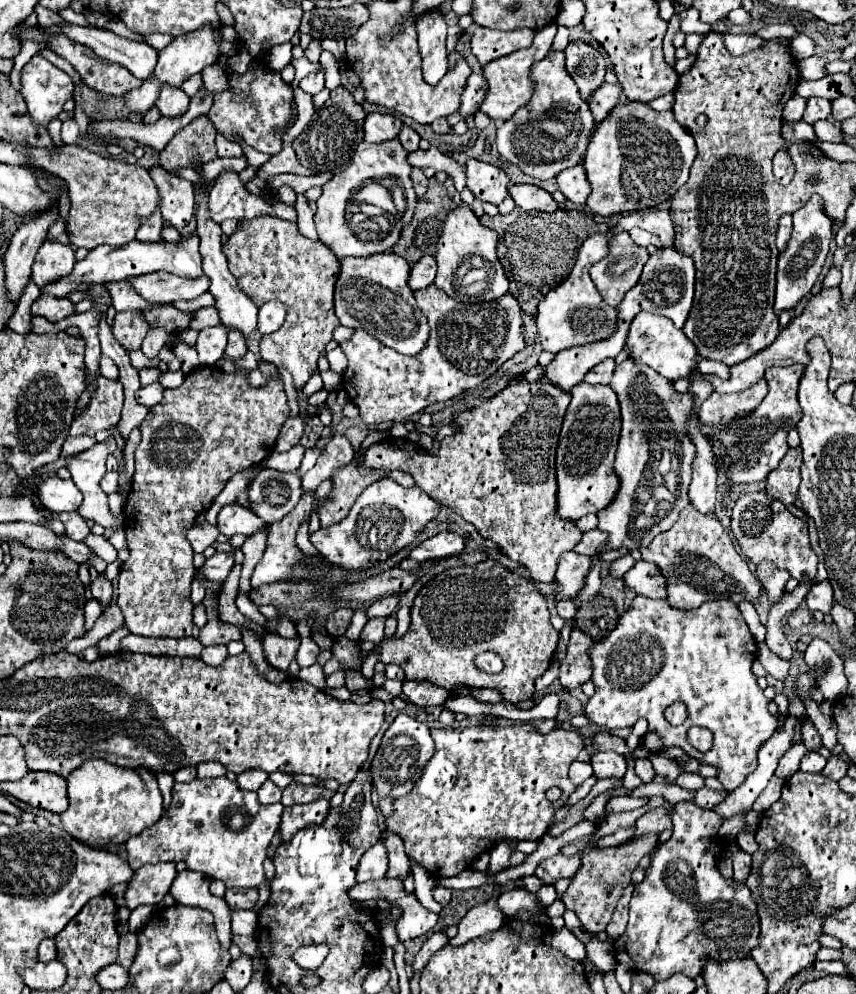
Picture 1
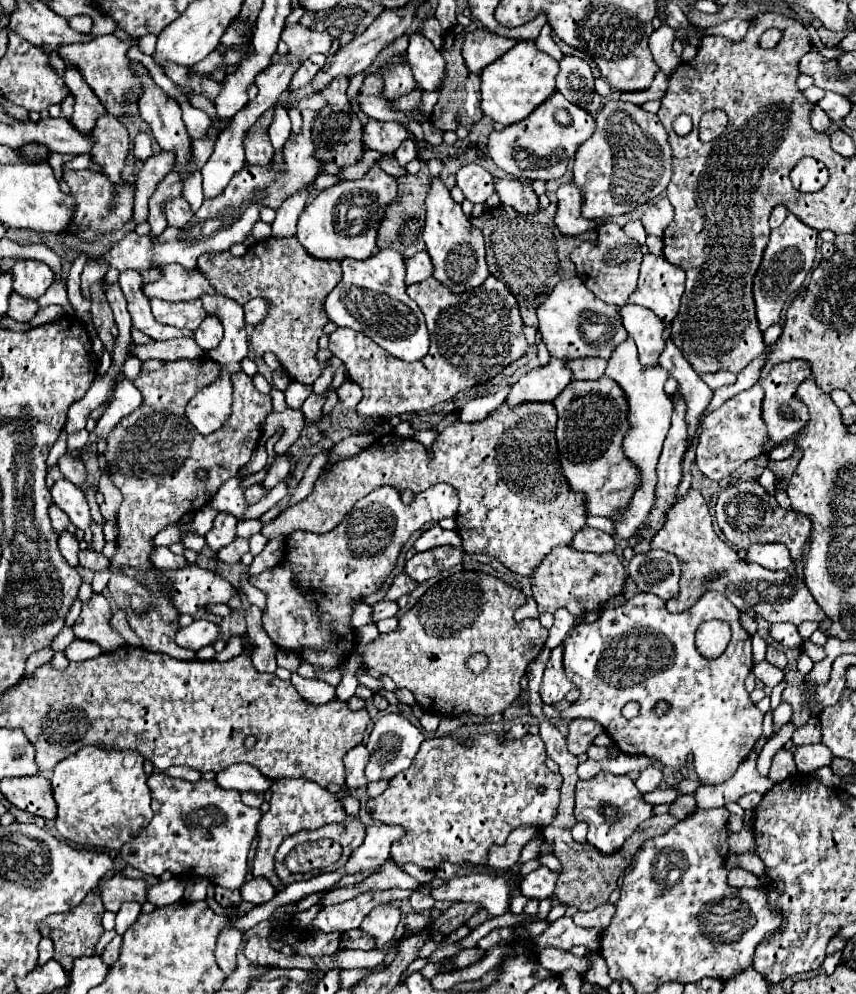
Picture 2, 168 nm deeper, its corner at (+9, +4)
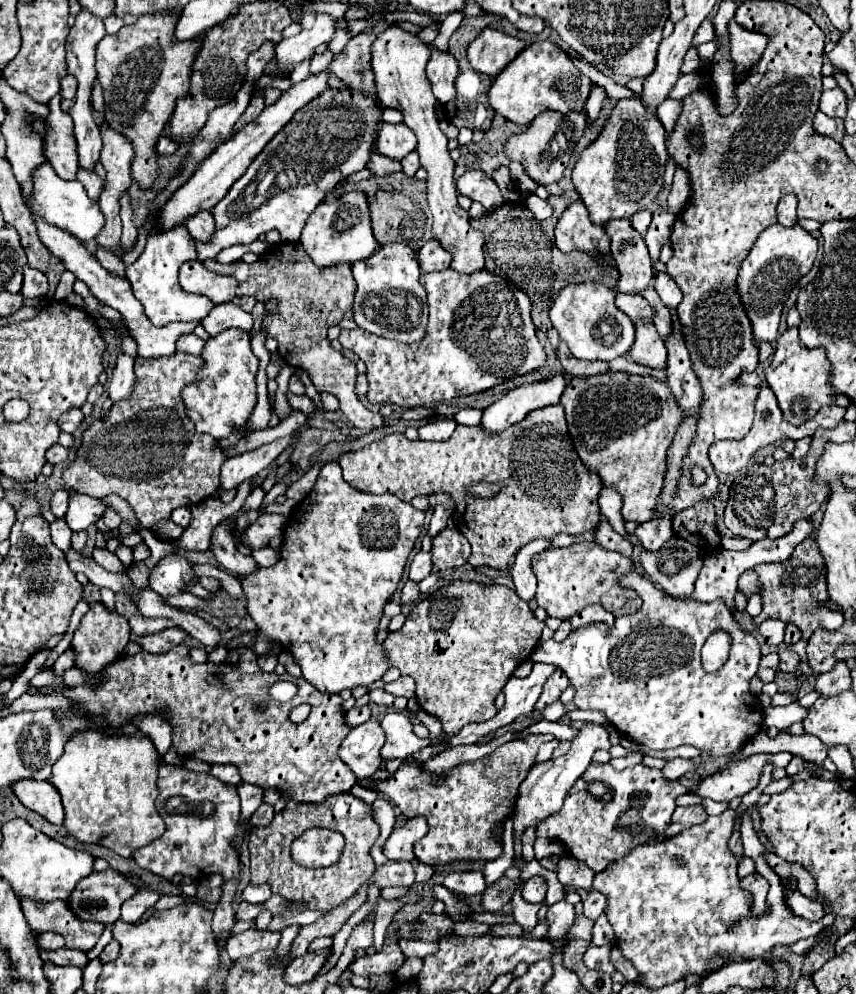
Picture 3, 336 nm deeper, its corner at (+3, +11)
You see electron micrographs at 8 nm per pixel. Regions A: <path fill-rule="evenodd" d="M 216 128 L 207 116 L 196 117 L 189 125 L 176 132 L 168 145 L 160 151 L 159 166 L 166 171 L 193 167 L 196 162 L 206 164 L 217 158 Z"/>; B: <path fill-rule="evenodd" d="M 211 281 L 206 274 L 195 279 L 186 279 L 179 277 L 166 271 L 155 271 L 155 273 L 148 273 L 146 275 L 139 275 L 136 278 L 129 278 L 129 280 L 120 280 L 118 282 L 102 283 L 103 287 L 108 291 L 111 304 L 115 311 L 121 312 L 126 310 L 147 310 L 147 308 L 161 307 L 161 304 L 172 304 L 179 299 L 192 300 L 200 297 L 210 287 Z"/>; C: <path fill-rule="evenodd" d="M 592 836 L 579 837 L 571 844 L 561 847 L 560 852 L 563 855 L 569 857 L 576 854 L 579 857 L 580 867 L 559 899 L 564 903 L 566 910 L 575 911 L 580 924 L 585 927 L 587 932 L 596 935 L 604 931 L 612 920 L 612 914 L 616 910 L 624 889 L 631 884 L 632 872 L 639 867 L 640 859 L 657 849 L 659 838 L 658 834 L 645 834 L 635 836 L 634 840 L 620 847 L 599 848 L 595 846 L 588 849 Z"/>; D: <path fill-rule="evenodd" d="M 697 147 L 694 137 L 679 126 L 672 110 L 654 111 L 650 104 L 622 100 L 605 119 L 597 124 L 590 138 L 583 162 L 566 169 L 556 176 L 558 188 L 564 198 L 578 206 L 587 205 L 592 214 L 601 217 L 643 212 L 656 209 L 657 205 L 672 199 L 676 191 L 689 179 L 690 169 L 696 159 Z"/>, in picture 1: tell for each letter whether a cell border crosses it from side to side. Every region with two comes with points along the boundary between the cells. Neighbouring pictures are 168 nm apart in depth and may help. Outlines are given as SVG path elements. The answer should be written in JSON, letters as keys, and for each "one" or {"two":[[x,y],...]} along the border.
{"A":"one","B":{"two":[[128,280],[130,285],[143,298],[160,304]]},"C":"one","D":{"two":[[583,162],[582,165],[590,186],[590,192],[585,203]]}}

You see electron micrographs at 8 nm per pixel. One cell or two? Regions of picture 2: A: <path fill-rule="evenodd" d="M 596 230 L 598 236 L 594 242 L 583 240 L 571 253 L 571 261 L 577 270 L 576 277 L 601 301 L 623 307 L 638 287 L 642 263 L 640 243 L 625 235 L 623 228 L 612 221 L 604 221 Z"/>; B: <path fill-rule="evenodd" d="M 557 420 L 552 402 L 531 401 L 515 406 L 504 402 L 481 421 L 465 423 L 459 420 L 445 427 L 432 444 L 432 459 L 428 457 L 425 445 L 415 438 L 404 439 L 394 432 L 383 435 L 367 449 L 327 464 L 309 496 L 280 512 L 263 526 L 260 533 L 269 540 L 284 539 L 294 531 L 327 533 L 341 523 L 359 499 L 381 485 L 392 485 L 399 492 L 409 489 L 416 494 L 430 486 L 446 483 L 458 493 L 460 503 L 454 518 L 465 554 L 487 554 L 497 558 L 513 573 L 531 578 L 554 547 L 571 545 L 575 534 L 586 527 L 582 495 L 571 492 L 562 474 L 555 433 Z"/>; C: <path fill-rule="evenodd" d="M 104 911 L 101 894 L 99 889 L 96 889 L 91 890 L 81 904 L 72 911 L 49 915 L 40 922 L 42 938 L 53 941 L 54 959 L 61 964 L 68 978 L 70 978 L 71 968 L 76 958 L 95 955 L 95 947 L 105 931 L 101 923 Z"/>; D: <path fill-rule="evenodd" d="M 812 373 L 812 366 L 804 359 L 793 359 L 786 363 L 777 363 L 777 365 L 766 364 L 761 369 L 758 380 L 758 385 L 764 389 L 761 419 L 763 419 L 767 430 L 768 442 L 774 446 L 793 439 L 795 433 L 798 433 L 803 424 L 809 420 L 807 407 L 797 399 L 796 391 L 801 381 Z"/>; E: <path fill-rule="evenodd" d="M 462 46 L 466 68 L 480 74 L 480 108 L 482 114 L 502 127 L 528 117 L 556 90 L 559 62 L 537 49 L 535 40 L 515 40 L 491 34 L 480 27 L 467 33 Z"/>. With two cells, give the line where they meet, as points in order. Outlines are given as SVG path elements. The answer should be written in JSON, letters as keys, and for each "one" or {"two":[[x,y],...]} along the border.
{"A":"one","B":"one","C":"one","D":"one","E":{"two":[[518,40],[511,48],[489,62],[480,73]]}}

